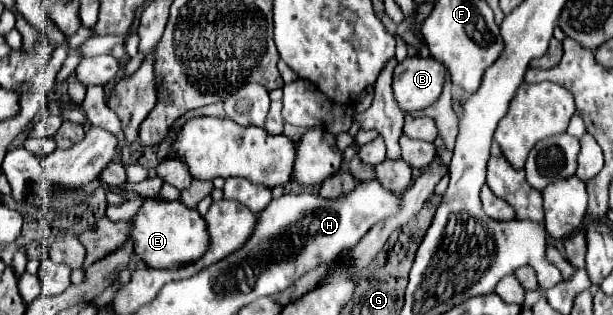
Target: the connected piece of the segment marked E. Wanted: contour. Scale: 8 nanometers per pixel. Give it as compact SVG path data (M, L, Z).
M147 197L131 219L131 239L135 241L135 255L149 267L179 267L197 261L207 251L205 219L197 209L187 209L181 201L167 201L161 197Z

